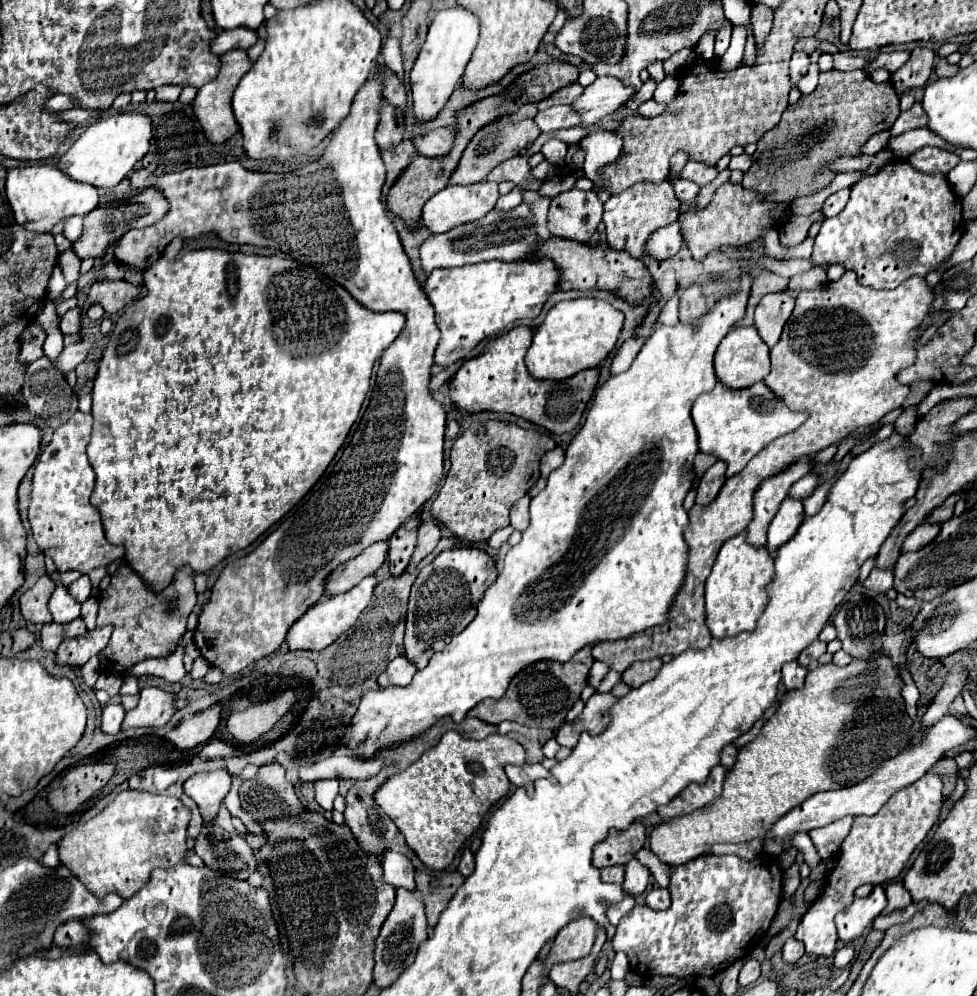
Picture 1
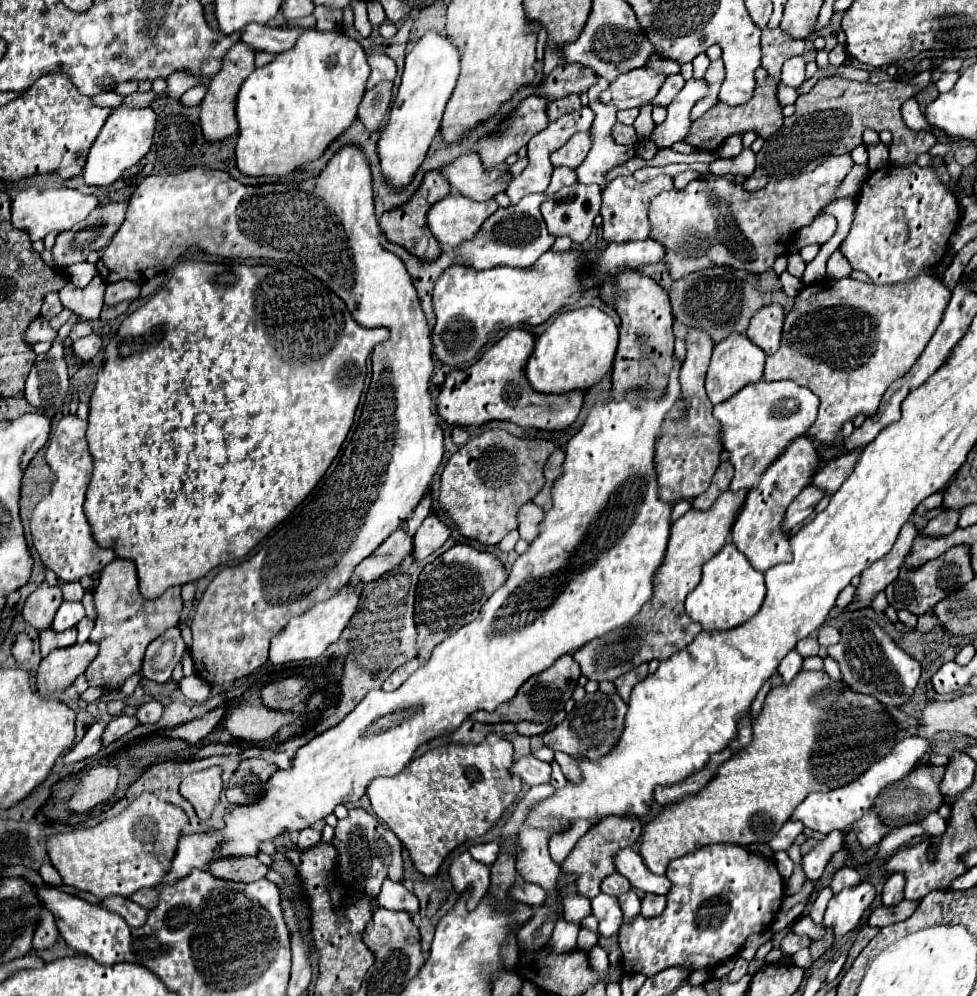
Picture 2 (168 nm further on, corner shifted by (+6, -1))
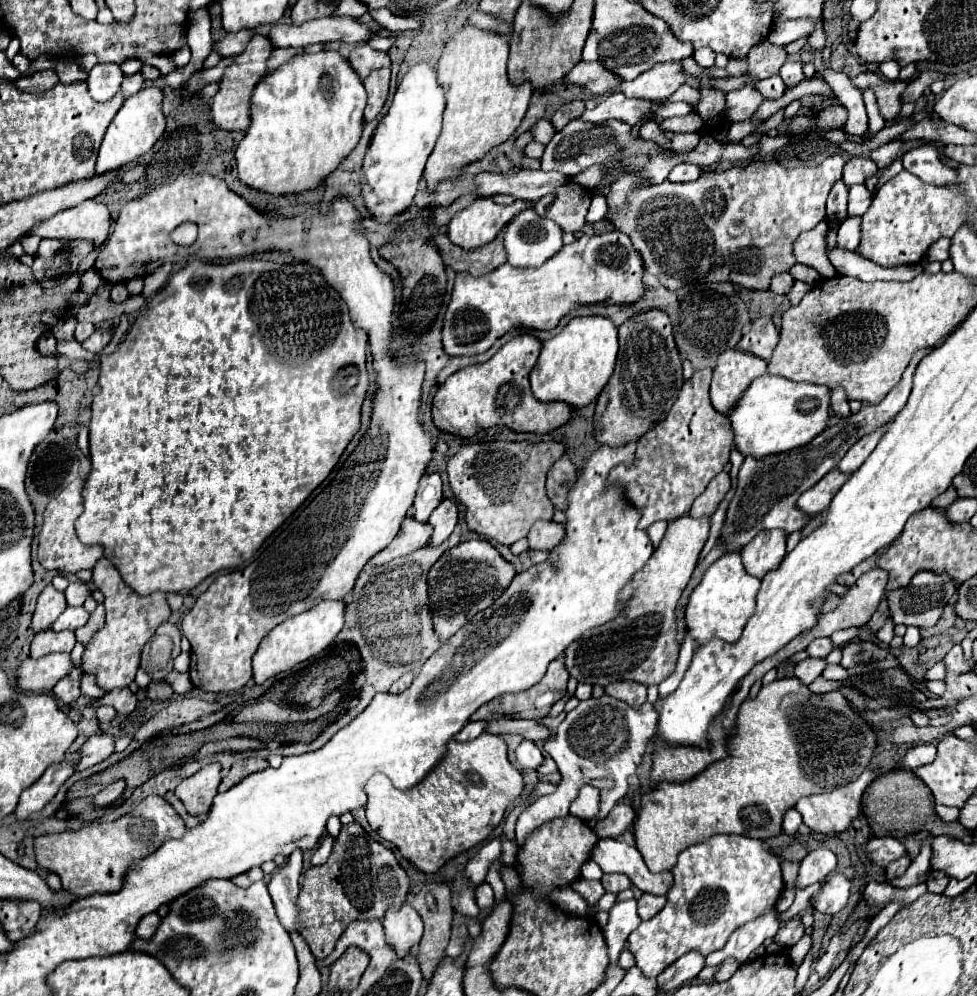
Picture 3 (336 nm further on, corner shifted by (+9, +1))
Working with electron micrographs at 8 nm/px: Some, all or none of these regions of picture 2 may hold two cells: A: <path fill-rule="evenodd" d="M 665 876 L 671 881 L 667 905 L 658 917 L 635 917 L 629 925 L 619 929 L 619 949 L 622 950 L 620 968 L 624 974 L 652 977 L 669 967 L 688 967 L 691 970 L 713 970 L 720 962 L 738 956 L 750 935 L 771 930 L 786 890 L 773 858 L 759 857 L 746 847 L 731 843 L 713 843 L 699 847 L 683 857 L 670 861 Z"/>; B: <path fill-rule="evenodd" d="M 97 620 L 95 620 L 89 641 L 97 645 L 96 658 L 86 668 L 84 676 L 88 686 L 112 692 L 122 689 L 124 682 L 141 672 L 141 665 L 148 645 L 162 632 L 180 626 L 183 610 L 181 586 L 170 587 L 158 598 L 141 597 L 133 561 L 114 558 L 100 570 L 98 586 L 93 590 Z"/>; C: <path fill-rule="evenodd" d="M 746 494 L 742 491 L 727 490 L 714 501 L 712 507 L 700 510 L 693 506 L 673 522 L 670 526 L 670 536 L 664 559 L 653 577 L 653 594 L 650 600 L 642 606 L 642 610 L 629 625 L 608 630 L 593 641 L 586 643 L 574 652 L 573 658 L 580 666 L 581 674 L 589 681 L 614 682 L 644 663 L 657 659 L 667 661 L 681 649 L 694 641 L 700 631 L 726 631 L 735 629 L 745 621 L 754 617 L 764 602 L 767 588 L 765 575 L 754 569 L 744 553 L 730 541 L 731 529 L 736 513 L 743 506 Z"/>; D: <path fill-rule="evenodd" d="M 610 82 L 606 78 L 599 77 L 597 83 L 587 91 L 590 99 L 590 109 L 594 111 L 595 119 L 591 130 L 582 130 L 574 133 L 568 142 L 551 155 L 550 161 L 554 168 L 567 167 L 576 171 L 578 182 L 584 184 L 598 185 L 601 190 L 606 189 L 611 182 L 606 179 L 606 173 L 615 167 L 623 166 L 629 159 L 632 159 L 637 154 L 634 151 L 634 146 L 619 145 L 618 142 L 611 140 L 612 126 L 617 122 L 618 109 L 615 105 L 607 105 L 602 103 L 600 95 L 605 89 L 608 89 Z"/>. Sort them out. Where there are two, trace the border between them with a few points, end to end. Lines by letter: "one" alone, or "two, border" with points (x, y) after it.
A: one
B: one
C: two, border (729, 541), (702, 566), (700, 580), (684, 599), (685, 612), (703, 629)
D: two, border (591, 129), (592, 144), (585, 158), (575, 170)

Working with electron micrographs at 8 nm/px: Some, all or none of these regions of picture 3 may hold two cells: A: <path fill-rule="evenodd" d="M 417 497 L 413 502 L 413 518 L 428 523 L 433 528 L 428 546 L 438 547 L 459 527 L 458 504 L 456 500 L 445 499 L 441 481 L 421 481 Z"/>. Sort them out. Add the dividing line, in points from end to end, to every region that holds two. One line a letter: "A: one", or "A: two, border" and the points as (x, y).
A: two, border (443, 497), (430, 513), (426, 522)

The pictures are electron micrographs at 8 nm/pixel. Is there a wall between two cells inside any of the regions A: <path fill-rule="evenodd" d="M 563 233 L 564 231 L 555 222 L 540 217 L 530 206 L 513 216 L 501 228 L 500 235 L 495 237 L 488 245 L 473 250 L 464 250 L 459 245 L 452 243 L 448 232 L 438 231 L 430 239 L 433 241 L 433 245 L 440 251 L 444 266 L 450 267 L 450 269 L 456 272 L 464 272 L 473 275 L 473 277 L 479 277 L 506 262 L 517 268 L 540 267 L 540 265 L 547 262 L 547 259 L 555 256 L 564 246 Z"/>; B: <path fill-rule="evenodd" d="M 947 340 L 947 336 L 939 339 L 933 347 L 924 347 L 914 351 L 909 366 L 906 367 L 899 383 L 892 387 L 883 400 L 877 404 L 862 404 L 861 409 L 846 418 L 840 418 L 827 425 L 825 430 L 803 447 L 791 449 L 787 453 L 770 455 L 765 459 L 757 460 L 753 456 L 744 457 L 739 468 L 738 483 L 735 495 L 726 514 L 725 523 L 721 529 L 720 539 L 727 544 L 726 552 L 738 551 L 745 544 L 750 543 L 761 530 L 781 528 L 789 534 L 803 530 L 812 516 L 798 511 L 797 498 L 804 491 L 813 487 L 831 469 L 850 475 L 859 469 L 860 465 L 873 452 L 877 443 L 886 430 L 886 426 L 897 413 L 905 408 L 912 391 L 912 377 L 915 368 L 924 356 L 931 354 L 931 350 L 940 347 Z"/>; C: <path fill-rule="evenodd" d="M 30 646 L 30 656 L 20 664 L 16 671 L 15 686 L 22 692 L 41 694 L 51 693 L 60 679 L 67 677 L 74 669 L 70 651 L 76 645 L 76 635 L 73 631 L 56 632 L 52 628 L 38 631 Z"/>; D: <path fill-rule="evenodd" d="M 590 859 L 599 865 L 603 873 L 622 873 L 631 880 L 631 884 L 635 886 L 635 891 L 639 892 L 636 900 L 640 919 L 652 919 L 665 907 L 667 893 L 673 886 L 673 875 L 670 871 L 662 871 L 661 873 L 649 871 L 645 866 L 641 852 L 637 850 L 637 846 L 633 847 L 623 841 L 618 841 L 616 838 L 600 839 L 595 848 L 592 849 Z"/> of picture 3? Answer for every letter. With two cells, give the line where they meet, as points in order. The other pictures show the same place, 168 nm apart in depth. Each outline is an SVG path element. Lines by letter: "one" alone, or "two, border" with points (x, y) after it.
A: two, border (500, 234), (503, 248), (506, 261)
B: two, border (885, 427), (883, 426), (869, 434), (864, 434), (859, 438), (835, 464), (836, 467)
C: two, border (69, 653), (66, 651), (54, 651), (36, 658), (29, 656)
D: two, border (639, 893), (651, 892), (665, 896)

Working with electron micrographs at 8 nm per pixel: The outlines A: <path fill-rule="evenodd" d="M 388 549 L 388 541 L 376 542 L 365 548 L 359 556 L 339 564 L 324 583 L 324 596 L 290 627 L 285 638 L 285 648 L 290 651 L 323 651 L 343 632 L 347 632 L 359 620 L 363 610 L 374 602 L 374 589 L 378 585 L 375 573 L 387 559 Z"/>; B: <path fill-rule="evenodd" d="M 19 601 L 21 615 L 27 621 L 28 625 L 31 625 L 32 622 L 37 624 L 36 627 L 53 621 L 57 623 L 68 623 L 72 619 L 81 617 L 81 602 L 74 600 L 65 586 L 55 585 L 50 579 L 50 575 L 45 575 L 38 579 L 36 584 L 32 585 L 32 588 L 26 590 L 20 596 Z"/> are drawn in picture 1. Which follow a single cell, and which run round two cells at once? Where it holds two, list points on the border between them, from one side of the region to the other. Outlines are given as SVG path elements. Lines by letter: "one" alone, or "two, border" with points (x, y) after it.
A: two, border (374, 574), (366, 575), (352, 587), (341, 593), (324, 596)
B: two, border (56, 585), (47, 599), (47, 609), (53, 620)

